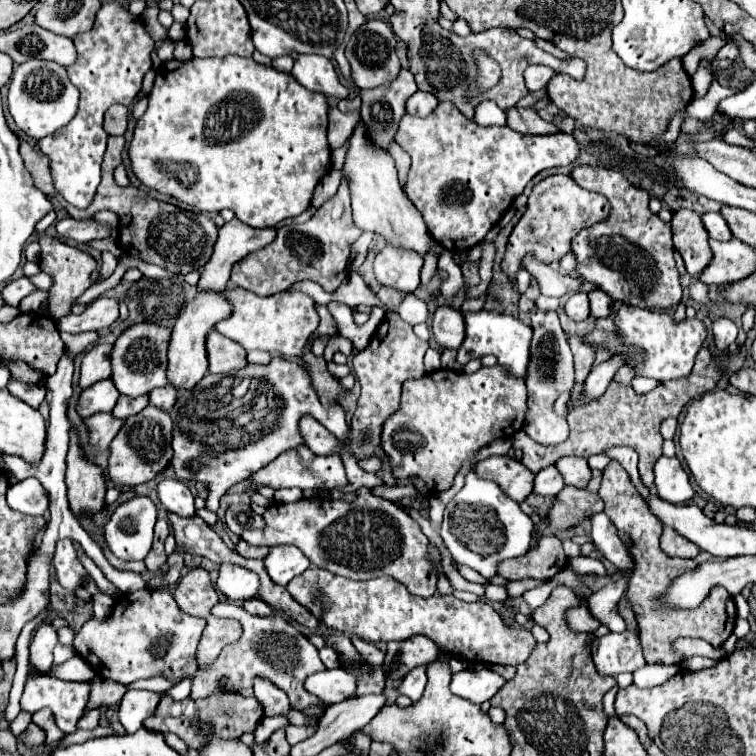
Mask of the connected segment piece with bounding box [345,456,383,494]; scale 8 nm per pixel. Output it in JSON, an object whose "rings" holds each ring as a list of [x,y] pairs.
{"rings":[[[347,456],[347,478],[349,478],[349,484],[345,486],[347,494],[359,490],[361,486],[373,488],[373,486],[383,484],[383,480],[377,474],[371,474],[371,472],[365,472],[363,468],[359,468],[355,458],[351,458],[351,456]]]}

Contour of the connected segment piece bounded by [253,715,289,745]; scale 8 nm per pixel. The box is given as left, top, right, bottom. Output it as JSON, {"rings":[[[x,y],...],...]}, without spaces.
{"rings":[[[283,715],[273,717],[264,716],[254,732],[255,739],[253,745],[266,741],[274,731],[285,728],[288,724],[289,719]]]}

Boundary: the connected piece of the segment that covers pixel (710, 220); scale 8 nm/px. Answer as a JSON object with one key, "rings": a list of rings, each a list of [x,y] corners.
{"rings":[[[707,212],[701,216],[701,220],[711,238],[715,238],[715,240],[731,240],[733,238],[727,222],[723,220],[723,216],[719,212]]]}

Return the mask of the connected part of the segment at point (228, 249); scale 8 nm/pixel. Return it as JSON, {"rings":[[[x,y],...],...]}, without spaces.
{"rings":[[[233,218],[223,228],[219,228],[219,240],[215,244],[211,260],[203,268],[197,288],[223,292],[229,282],[233,264],[245,258],[247,254],[265,248],[269,242],[273,242],[273,238],[275,238],[275,228],[257,230]]]}

